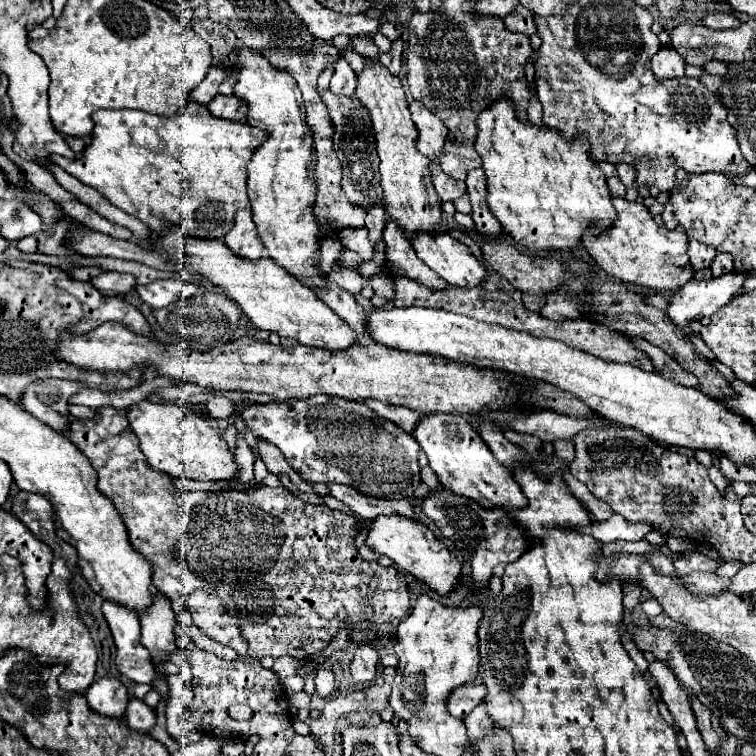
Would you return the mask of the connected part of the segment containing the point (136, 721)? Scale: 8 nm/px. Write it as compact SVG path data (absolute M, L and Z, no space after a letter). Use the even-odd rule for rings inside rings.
M133 698L128 703L124 720L132 730L150 732L150 728L156 724L156 712L144 700Z

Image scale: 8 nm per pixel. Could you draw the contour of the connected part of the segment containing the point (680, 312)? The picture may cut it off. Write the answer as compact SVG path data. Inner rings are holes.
M728 272L710 280L690 280L674 292L666 316L676 326L688 326L692 320L716 314L724 308L744 284L742 272Z

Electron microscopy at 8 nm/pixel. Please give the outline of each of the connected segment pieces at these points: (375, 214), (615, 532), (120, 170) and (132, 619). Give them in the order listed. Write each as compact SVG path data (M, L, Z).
M374 206L374 210L370 210L370 244L374 244L374 248L376 248L376 244L378 242L382 242L382 232L384 232L384 210L382 210L382 206Z
M614 514L606 522L596 522L596 524L590 524L588 528L582 528L584 534L594 536L602 544L614 542L614 540L642 540L644 534L650 530L652 530L650 524L646 524L646 522L632 524L632 522L624 520L620 514Z
M188 100L186 110L178 116L158 116L144 110L124 108L98 110L92 120L96 124L84 152L72 160L62 156L48 158L76 176L82 184L96 188L120 210L142 220L152 232L160 232L164 222L170 220L184 228L188 236L224 238L234 226L236 210L248 206L246 164L250 162L254 150L268 136L262 128L254 128L246 122L236 124L234 120L220 120L212 116L204 104L196 104L194 100Z
M104 600L102 612L118 648L116 652L118 670L134 682L152 684L152 680L156 680L156 672L152 668L148 650L140 644L138 614L132 612L132 608L112 604L110 600Z

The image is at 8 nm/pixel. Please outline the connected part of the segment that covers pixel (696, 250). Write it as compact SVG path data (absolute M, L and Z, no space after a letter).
M690 240L688 244L688 256L690 256L690 264L694 270L702 270L702 268L708 268L714 260L718 252L708 246L708 244L700 244L698 240Z

